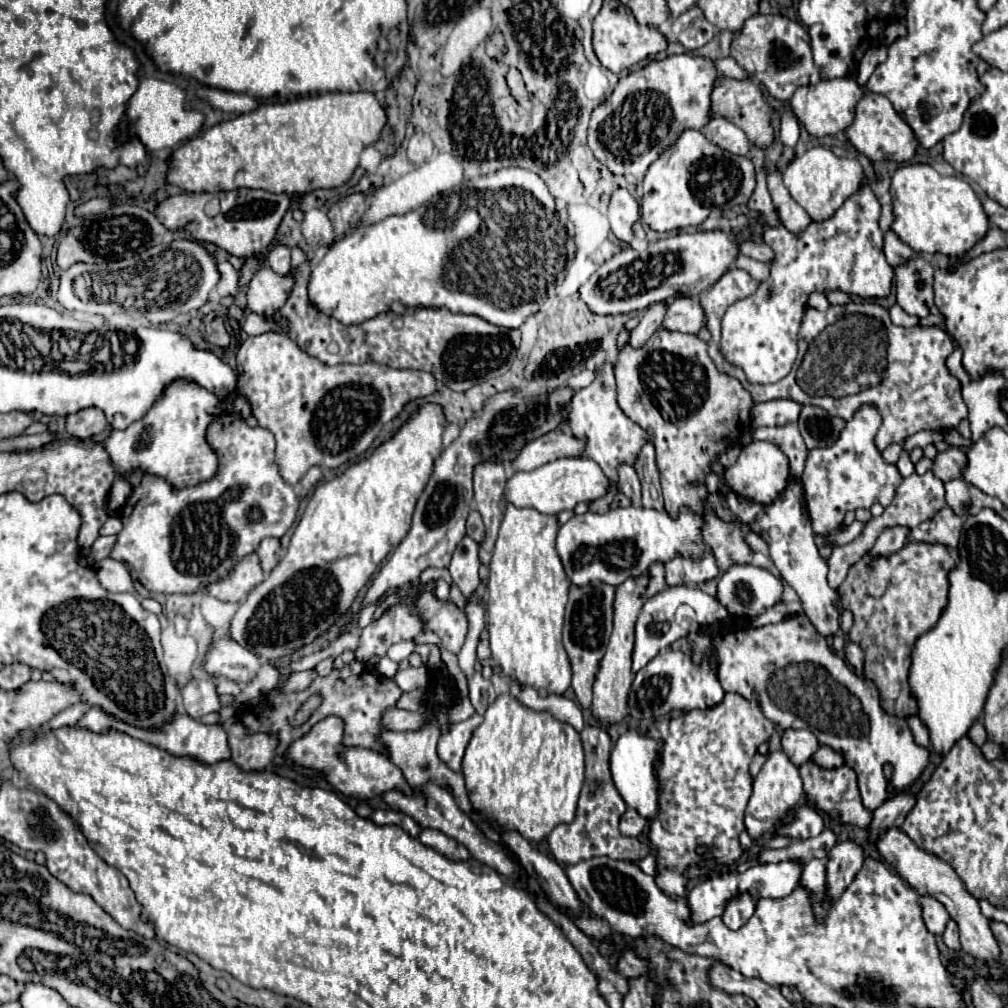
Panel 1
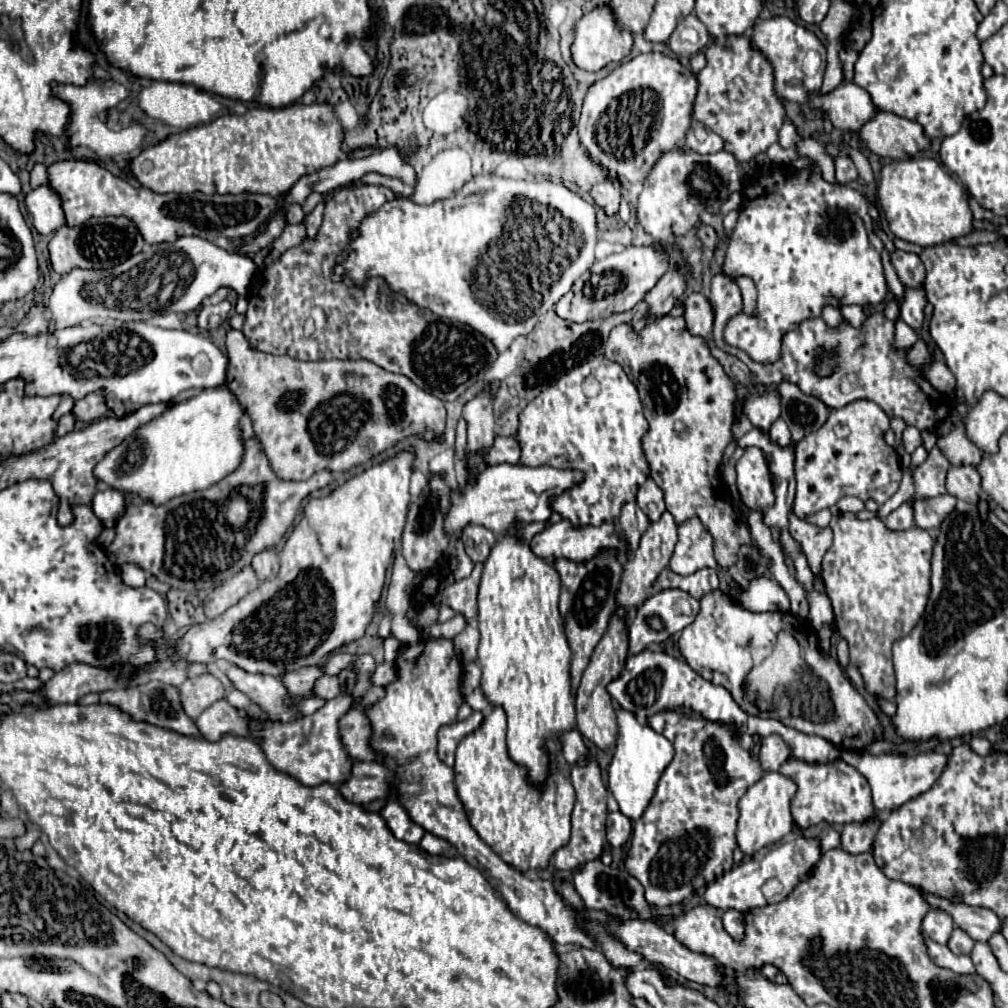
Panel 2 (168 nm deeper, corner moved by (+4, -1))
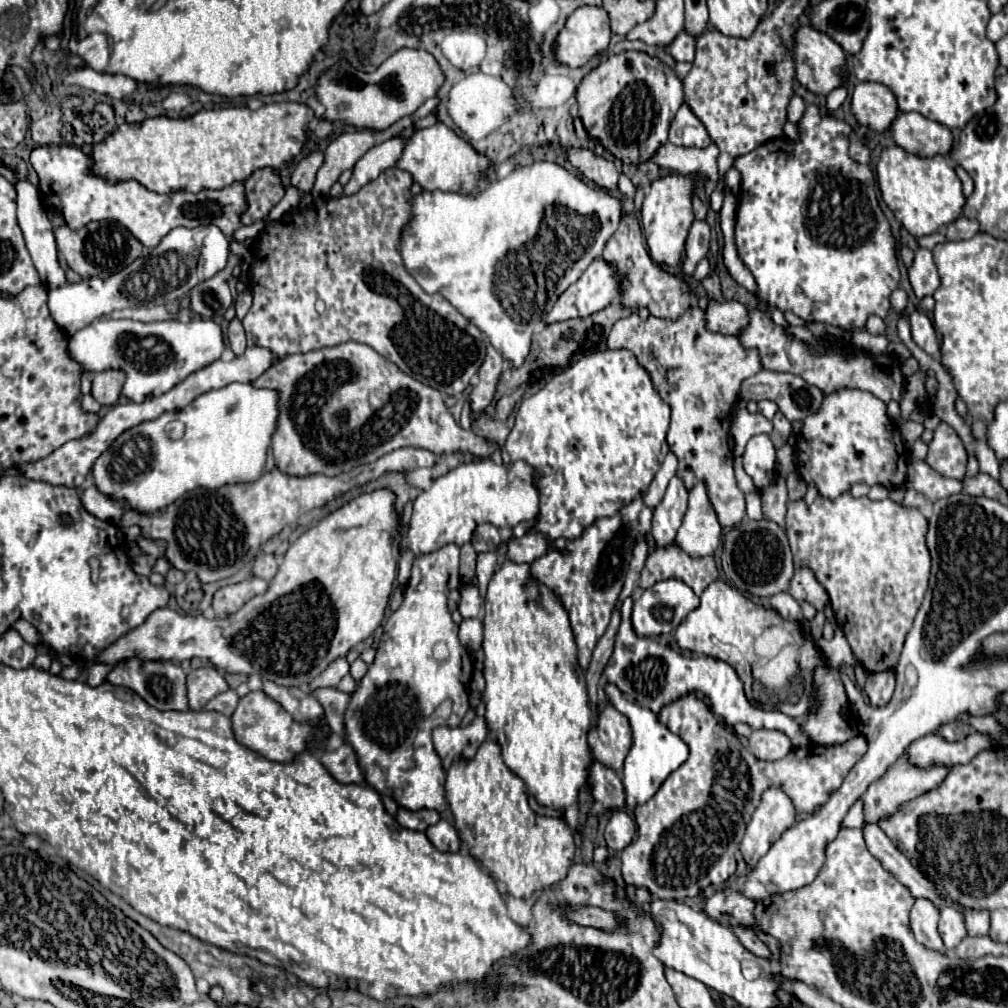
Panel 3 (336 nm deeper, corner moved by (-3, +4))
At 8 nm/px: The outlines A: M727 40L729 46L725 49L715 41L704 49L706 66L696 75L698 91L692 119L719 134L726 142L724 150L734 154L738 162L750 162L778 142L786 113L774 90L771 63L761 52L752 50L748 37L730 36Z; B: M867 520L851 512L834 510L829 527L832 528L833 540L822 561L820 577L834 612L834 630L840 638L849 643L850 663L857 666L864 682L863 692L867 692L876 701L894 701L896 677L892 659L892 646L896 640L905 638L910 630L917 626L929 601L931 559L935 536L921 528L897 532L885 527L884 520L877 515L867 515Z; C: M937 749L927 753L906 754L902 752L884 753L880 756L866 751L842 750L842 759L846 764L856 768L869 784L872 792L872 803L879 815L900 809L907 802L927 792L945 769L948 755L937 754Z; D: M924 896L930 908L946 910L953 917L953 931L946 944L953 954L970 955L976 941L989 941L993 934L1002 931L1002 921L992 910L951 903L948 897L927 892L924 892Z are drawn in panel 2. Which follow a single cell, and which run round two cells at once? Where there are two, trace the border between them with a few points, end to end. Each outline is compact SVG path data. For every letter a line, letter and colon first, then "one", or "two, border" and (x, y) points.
A: one
B: one
C: one
D: two, border (954, 925), (956, 924), (960, 927), (975, 941)

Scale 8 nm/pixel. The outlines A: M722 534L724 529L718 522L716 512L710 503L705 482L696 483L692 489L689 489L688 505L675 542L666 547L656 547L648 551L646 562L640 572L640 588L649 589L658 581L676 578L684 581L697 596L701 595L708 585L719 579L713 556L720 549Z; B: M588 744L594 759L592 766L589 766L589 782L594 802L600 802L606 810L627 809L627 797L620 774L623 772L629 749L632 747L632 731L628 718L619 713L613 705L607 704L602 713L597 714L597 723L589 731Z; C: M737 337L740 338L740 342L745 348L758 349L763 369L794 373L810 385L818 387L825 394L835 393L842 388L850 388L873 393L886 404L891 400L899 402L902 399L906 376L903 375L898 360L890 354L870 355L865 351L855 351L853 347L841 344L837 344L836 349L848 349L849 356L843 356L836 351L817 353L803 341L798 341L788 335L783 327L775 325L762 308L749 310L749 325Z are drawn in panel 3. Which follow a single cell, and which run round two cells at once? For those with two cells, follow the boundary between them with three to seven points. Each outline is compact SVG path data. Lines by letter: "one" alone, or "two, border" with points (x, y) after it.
A: two, border (673, 543), (690, 556), (712, 556)
B: two, border (594, 760), (607, 767), (620, 773)
C: one

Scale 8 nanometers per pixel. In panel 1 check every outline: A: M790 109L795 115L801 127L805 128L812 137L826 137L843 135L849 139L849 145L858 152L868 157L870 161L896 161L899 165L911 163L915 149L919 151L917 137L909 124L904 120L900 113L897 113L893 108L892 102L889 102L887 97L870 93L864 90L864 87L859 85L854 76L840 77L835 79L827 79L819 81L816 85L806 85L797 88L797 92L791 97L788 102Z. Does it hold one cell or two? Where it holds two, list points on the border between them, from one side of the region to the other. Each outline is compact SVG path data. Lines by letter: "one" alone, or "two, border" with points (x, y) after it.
A: two, border (865, 91), (856, 104), (853, 120), (842, 134)

